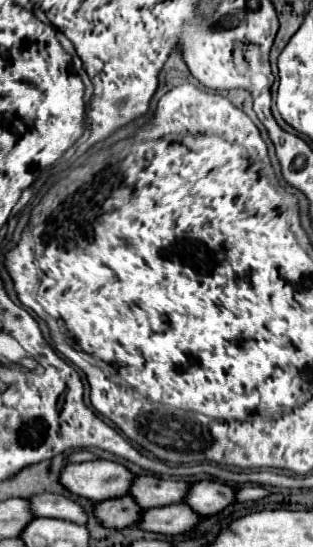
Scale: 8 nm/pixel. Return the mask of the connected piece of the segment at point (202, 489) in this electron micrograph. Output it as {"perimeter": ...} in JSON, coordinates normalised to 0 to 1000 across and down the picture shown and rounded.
{"perimeter":[[[636,879],[610,890],[591,920],[642,941],[693,941],[757,916],[757,890],[706,879]]]}

